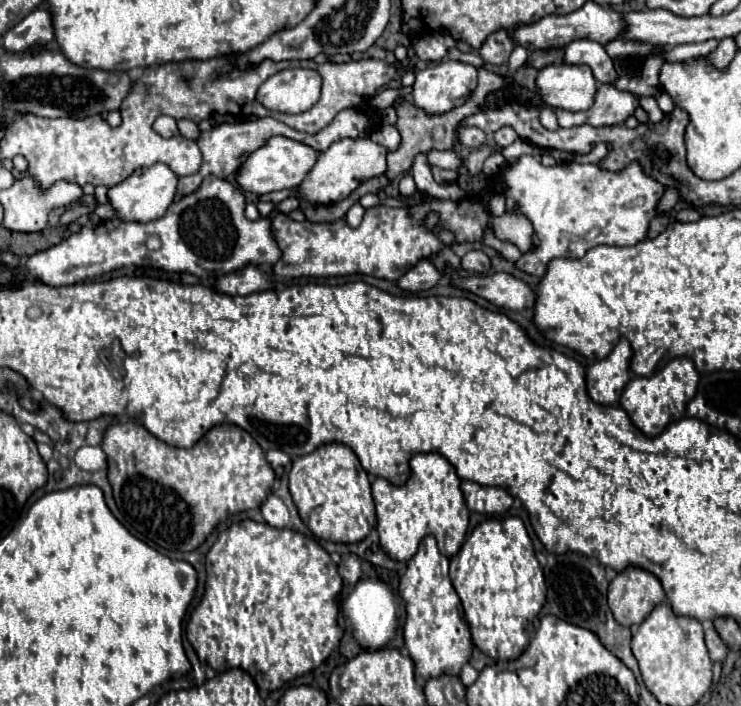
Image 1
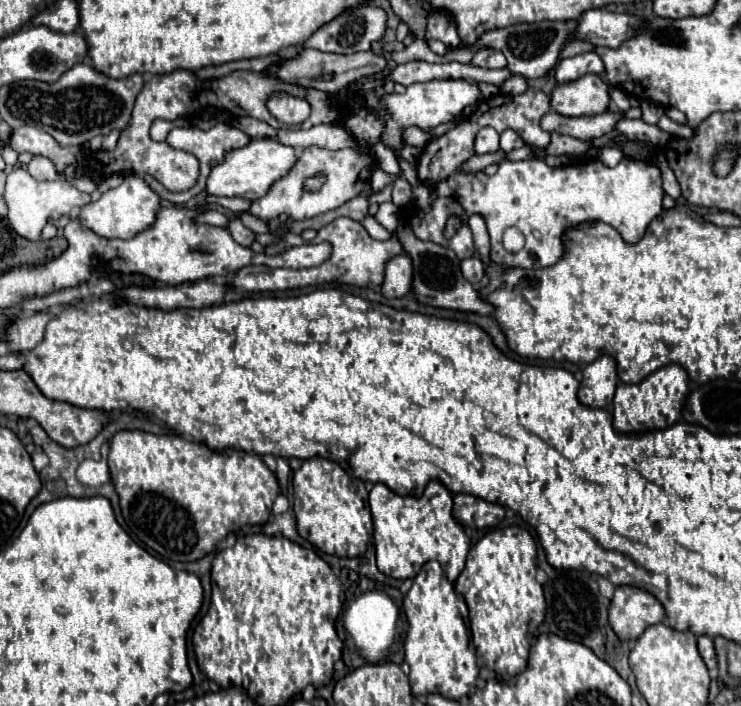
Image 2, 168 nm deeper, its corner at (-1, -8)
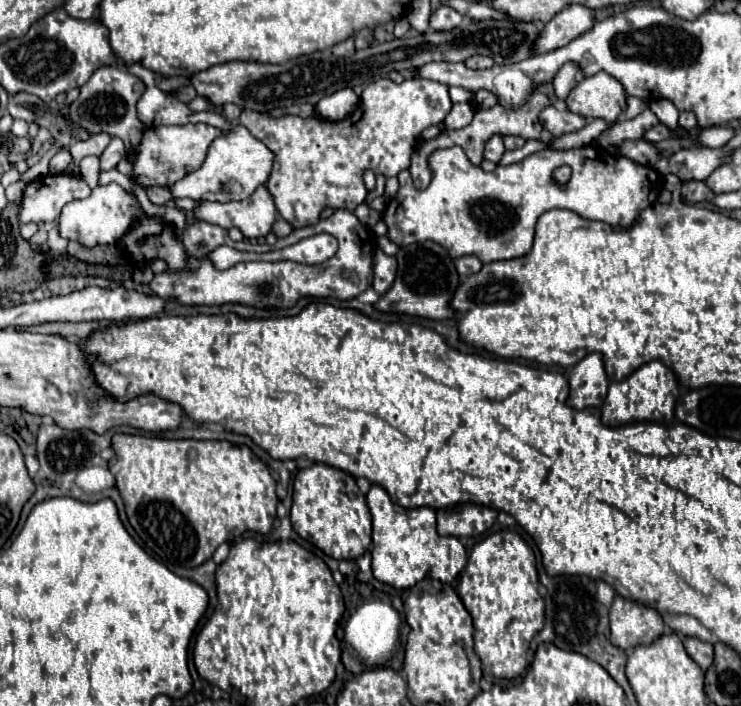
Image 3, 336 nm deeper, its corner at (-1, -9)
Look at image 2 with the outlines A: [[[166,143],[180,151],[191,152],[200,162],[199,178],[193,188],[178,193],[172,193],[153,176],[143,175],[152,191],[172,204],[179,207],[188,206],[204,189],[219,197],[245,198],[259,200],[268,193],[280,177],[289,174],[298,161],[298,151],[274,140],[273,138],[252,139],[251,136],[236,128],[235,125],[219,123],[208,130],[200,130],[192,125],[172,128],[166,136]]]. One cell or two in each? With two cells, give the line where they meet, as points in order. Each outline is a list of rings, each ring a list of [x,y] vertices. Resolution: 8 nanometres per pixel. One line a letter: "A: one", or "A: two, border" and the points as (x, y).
A: two, border (253, 139), (242, 147), (232, 149), (208, 173), (204, 184), (205, 188)

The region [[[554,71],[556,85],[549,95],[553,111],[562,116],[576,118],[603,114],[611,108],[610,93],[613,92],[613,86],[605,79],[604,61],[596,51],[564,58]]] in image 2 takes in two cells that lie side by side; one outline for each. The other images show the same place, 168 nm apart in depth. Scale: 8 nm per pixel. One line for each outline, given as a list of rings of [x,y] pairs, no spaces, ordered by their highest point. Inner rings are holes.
[[[596,51],[584,52],[576,56],[564,58],[559,61],[558,66],[554,69],[556,83],[572,82],[587,74],[597,74],[608,85],[609,93],[613,92],[612,84],[605,79],[604,61]]]
[[[597,74],[556,83],[549,96],[553,111],[572,118],[603,114],[612,106],[608,85]]]

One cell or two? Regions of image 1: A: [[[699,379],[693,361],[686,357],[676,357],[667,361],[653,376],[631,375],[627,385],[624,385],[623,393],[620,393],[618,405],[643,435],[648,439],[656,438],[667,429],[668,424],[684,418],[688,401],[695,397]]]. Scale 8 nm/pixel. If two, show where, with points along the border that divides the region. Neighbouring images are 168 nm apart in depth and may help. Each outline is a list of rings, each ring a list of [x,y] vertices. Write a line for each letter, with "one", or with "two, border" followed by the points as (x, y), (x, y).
A: one

